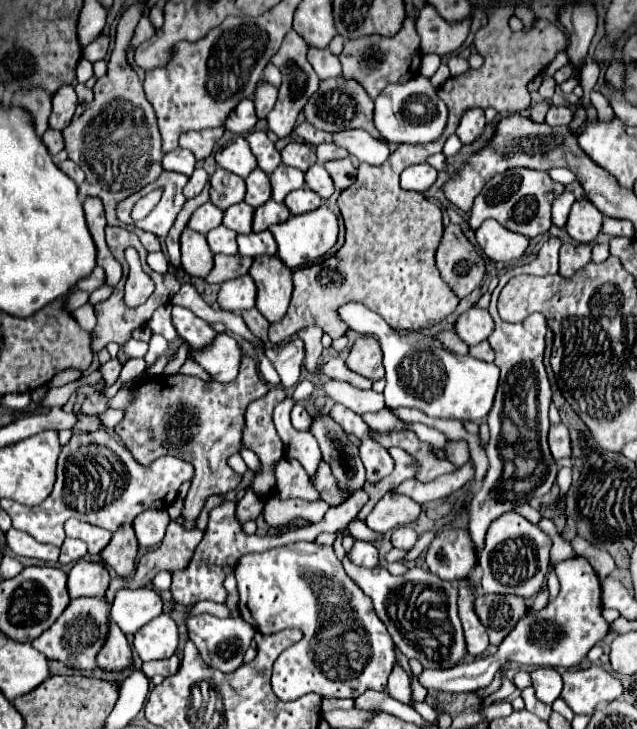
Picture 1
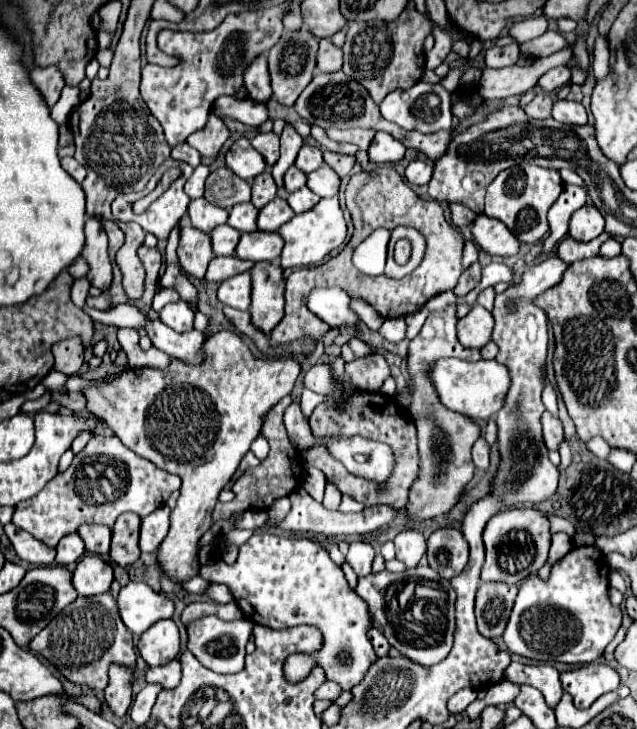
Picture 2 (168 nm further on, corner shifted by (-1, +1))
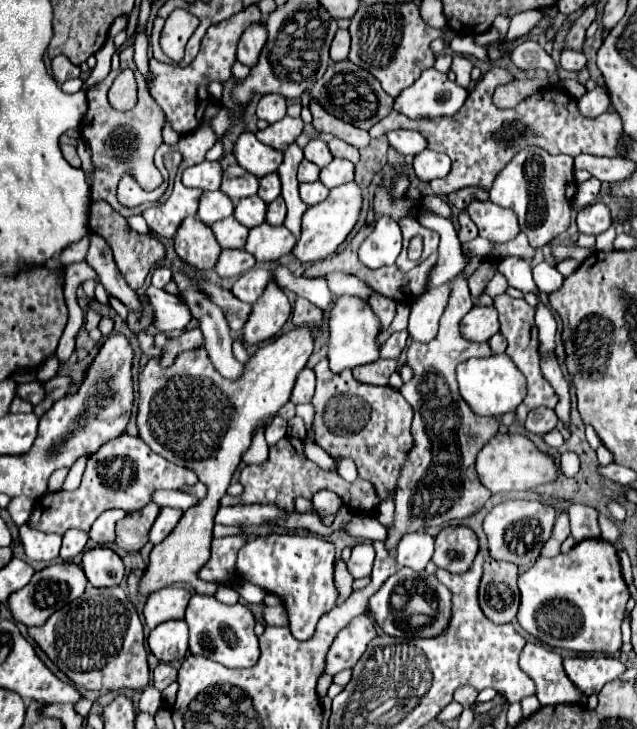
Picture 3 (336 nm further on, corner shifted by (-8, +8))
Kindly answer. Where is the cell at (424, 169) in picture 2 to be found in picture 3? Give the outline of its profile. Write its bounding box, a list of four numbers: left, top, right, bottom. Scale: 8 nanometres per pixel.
[414,150,450,182]

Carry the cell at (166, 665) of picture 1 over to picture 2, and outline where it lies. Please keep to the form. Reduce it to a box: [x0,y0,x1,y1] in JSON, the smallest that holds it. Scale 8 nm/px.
[147,659,181,689]

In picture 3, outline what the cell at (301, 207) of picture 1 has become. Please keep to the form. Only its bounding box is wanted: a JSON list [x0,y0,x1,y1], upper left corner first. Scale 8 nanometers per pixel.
[300,182,328,206]

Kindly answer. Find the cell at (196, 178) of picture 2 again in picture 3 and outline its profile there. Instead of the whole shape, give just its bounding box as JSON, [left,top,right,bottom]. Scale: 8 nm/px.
[182,160,222,190]

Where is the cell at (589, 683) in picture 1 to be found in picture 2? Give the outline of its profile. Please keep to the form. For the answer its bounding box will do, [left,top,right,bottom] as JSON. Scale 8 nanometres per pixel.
[561,663,619,709]

